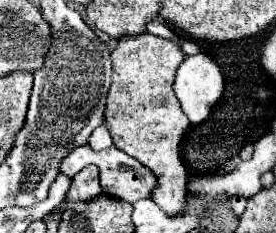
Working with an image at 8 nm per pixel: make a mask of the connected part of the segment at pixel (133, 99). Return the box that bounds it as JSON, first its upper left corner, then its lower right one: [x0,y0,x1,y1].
[105,33,189,215]

